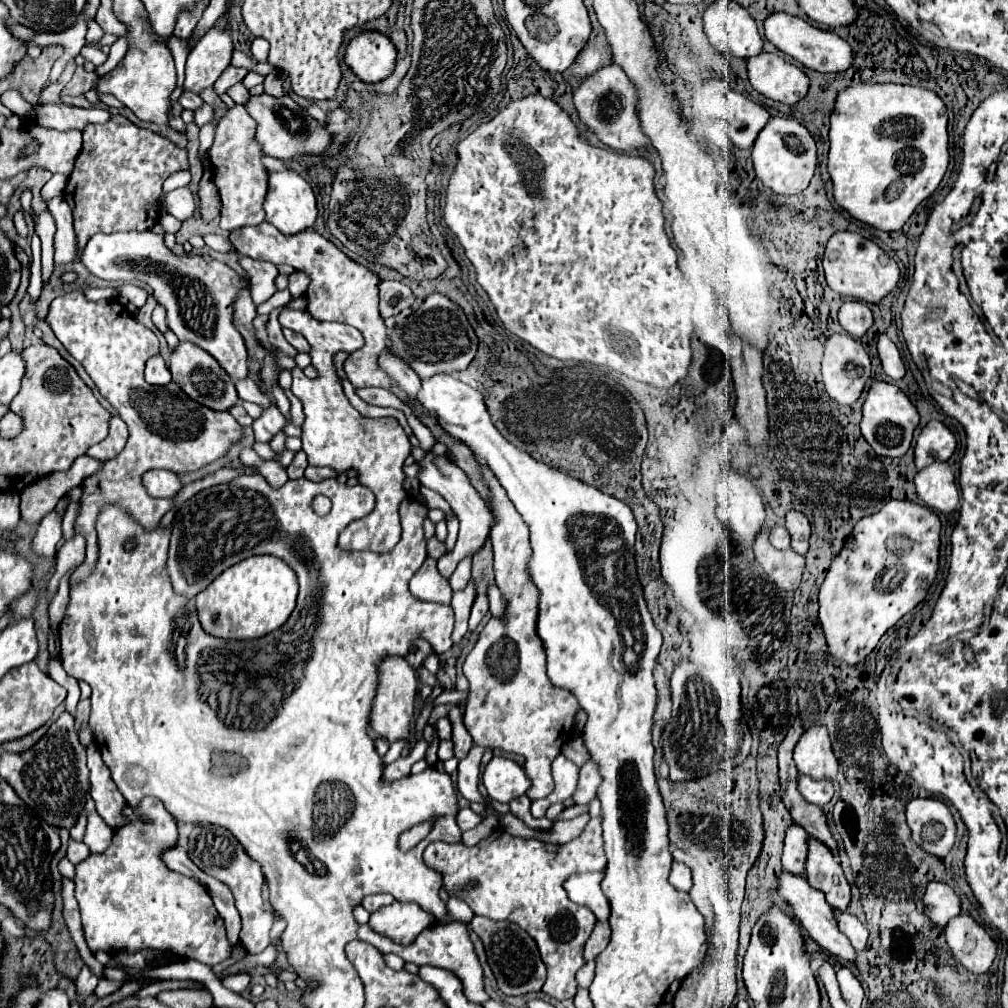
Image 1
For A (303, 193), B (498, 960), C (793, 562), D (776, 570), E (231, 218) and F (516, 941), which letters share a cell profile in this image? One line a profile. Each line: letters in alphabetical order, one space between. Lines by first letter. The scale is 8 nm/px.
A
B F
C D
E

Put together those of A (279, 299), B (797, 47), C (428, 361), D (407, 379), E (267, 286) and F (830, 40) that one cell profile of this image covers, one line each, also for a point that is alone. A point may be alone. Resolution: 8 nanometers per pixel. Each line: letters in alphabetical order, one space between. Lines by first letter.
A
B F
C
D
E

